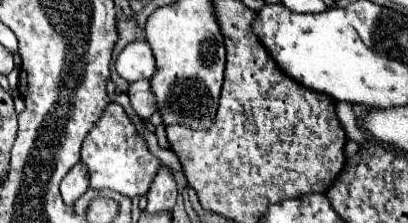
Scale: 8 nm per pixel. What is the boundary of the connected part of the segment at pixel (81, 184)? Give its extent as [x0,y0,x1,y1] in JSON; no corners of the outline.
[60,163,88,205]

